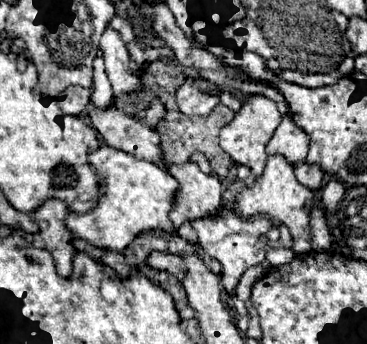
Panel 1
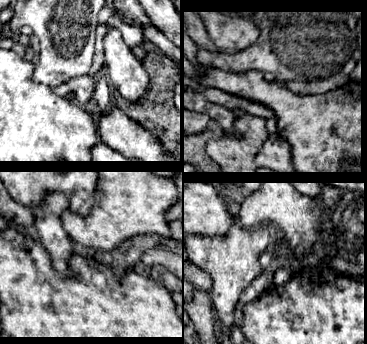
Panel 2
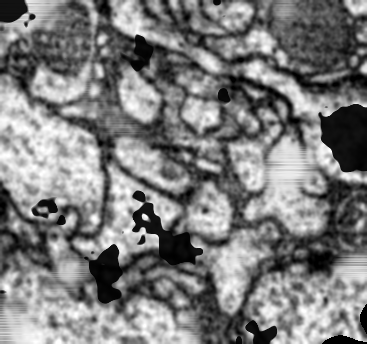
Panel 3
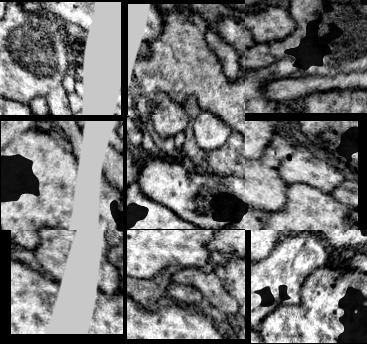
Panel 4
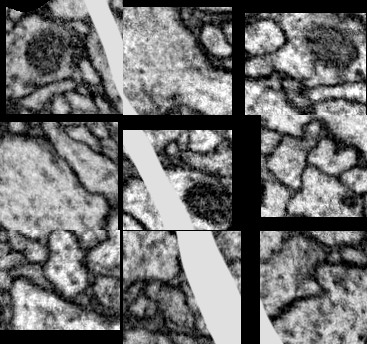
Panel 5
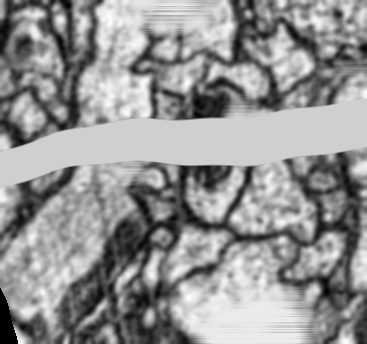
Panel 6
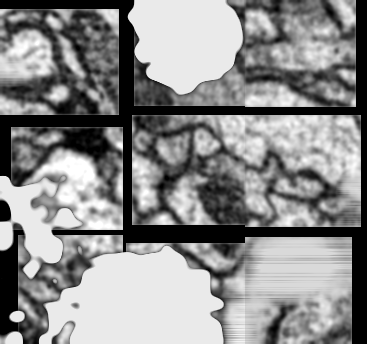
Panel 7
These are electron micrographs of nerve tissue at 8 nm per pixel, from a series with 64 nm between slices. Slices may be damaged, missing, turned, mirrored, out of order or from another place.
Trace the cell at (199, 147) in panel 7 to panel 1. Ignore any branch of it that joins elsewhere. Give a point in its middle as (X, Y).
(192, 103)

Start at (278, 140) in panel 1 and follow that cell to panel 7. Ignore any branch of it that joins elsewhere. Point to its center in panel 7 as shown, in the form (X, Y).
(302, 188)

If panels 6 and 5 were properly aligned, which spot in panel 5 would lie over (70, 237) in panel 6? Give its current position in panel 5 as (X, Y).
(153, 55)

